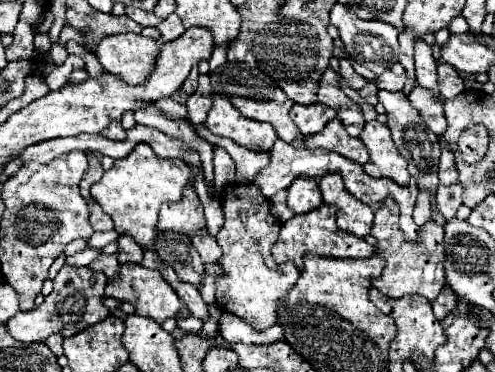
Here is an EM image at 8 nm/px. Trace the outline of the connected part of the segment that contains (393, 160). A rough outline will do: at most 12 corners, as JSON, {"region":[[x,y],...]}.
{"region":[[365,123],[359,139],[371,155],[363,169],[409,185],[407,161],[387,125]]}

